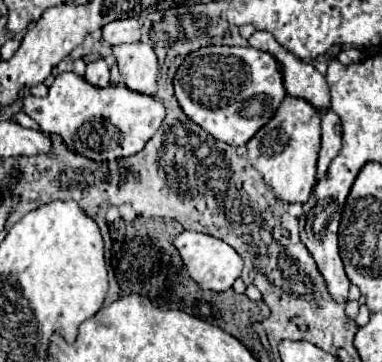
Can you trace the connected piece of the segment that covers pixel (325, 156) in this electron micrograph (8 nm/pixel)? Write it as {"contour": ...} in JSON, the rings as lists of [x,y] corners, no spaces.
{"contour":[[[329,109],[321,117],[321,133],[323,133],[323,139],[321,139],[321,151],[319,151],[319,163],[317,163],[317,179],[323,179],[329,163],[333,161],[333,157],[339,155],[339,149],[341,149],[341,121],[335,111]]]}

